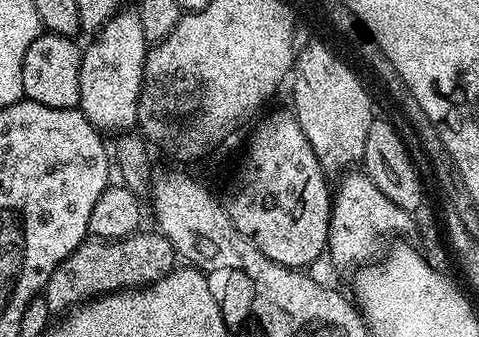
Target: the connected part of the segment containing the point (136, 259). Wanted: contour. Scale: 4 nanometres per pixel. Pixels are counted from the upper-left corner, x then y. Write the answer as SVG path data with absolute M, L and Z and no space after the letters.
M144 234L127 235L125 239L85 239L70 257L60 262L45 285L42 294L48 308L54 313L64 313L90 299L111 295L113 291L146 287L168 275L178 263L174 245L165 235Z

